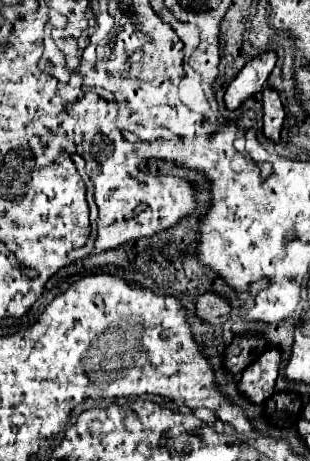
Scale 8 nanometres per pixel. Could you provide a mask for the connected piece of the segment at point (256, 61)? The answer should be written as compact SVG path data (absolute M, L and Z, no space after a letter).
M263 52L255 58L251 58L241 68L241 72L235 76L235 80L229 84L229 88L225 92L225 106L229 110L235 110L245 98L263 90L271 70L275 68L275 62L277 62L275 52Z

